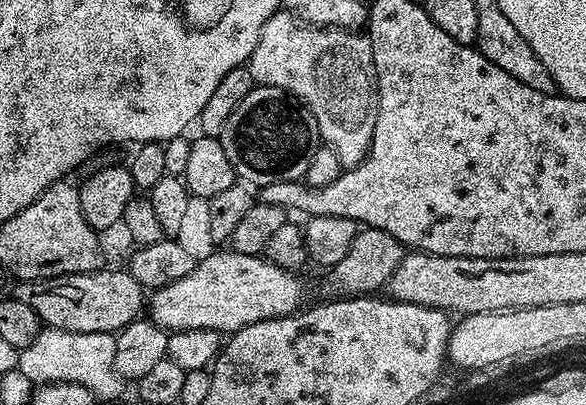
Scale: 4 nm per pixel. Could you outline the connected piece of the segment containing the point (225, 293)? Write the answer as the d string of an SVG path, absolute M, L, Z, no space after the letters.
M230 248L216 250L219 251L208 258L200 257L189 276L181 276L181 280L173 280L173 284L150 295L150 321L168 332L234 332L261 320L294 314L304 305L303 282L296 271L282 270L257 254L242 254Z

